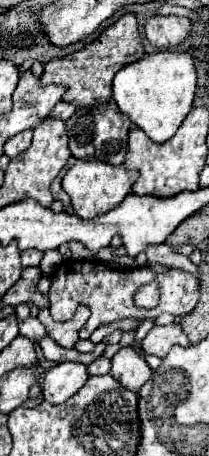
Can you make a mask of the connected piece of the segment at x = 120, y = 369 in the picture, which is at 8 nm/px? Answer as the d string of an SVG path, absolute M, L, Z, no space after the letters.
M120 348L112 358L110 374L128 390L140 392L140 388L150 380L150 366L142 356L138 356L132 348Z

